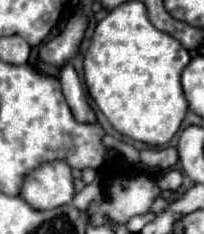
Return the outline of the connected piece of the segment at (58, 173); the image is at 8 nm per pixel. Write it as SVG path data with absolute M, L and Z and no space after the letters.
M43 162L25 176L21 198L37 210L51 210L69 204L75 196L71 168L61 162Z

